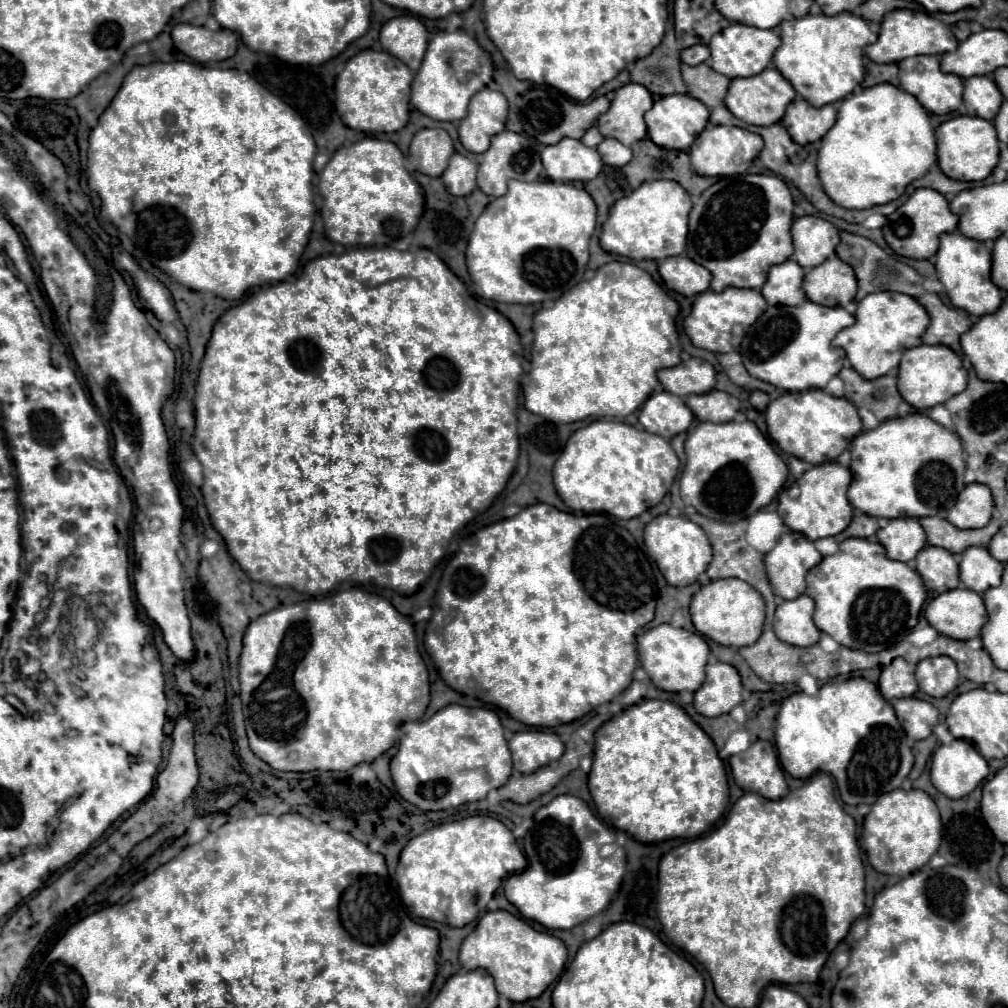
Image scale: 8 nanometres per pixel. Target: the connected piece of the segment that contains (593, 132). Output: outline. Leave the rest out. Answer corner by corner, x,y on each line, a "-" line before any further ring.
594,125
594,127
590,127
588,131
586,131
586,135
580,139
584,145
588,145
588,147
596,147
598,143
602,143
602,135
600,135
600,131
598,131
598,127

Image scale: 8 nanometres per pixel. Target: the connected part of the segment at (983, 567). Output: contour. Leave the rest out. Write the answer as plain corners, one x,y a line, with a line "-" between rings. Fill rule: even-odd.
968,547
960,557
960,579
964,587
984,593
990,587
1000,585
1004,565
988,553
986,547

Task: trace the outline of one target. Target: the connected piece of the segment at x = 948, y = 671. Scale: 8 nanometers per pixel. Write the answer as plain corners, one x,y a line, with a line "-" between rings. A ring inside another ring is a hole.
928,657
918,663
916,679
926,695
946,697
956,689
960,675
950,657

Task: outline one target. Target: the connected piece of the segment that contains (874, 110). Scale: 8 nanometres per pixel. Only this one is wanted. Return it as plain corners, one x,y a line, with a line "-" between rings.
880,83
846,97
834,127
818,151
818,175
826,195
846,209
870,209
896,201
908,183
922,179
936,163
936,137
928,113
914,95

